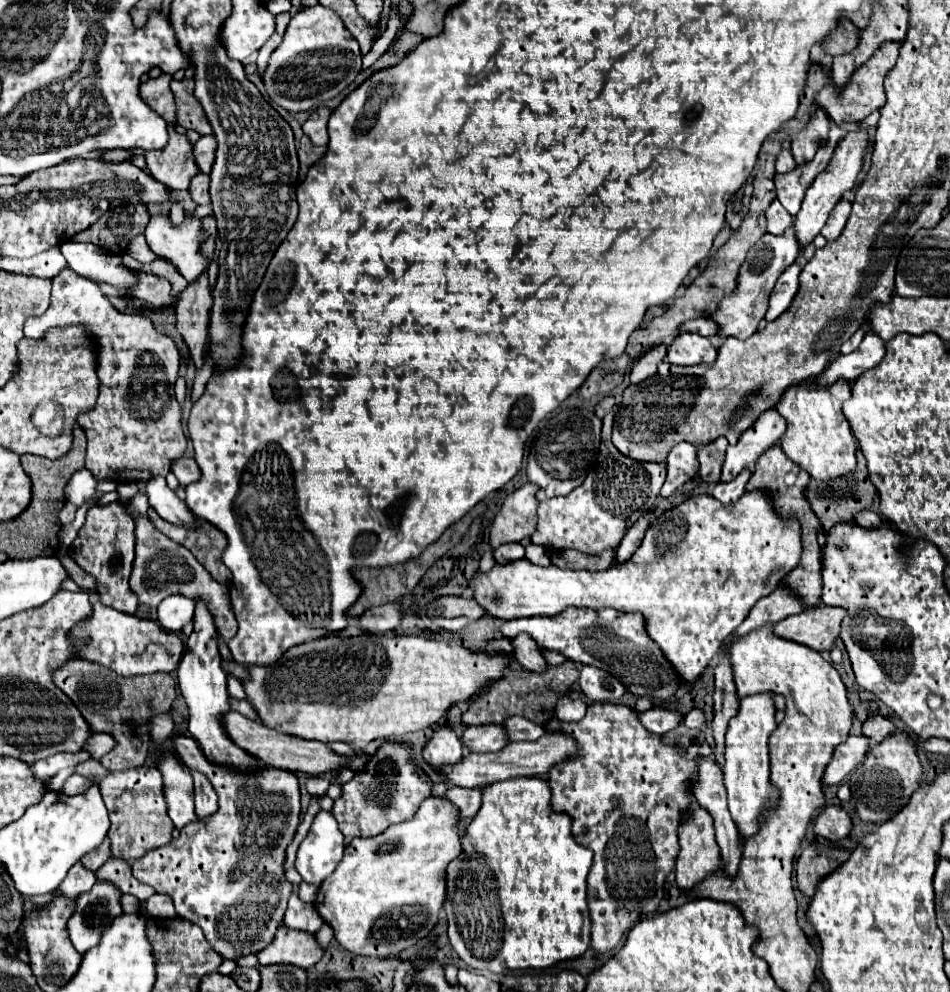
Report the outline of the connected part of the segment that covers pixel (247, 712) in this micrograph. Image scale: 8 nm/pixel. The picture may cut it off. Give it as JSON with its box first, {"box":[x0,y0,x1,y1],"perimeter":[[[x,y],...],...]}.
{"box":[229,698,257,720],"perimeter":[[[229,698],[229,704],[231,704],[231,710],[251,718],[251,720],[257,720],[257,714],[253,710],[253,706],[247,702],[247,700],[237,700],[237,698]]]}

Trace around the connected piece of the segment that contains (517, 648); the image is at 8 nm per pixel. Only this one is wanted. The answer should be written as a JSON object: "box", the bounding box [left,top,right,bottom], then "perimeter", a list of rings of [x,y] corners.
{"box":[511,632,547,672],"perimeter":[[[525,632],[517,634],[517,636],[511,640],[511,644],[513,644],[513,656],[515,656],[515,660],[517,660],[525,670],[543,672],[543,670],[547,668],[547,662],[545,662],[545,658],[543,658],[539,646],[535,644],[535,640],[533,640],[529,634],[525,634]]]}

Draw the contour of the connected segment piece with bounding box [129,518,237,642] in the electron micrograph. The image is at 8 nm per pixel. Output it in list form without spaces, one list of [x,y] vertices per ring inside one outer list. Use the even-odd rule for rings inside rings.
[[[139,518],[135,524],[137,524],[135,528],[137,544],[135,544],[135,562],[129,578],[129,588],[137,596],[139,604],[157,608],[157,604],[171,594],[183,594],[187,598],[203,598],[207,606],[211,606],[211,612],[215,614],[215,626],[219,630],[219,636],[225,642],[229,642],[237,632],[237,621],[229,604],[229,588],[213,580],[211,574],[197,562],[197,558],[187,548],[171,542],[167,536],[157,532],[147,518]]]

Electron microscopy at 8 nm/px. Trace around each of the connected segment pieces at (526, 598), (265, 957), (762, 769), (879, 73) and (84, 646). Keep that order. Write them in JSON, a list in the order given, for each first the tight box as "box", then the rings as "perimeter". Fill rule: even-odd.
[{"box":[469,488,801,682],"perimeter":[[[761,488],[761,490],[751,490],[751,492],[745,492],[743,498],[737,502],[737,504],[731,504],[731,506],[723,506],[719,500],[715,500],[711,494],[693,494],[689,496],[685,502],[681,502],[679,506],[675,506],[673,510],[667,510],[663,512],[659,518],[655,518],[651,522],[651,526],[647,528],[645,532],[645,538],[641,542],[641,546],[637,548],[637,552],[625,562],[621,564],[619,568],[609,568],[605,572],[587,572],[587,570],[581,570],[581,572],[573,572],[573,570],[561,570],[557,566],[547,566],[547,568],[541,568],[541,566],[535,566],[531,564],[527,558],[521,558],[521,560],[515,560],[515,562],[509,562],[509,564],[495,564],[489,572],[477,572],[475,578],[469,580],[469,588],[473,590],[473,598],[477,600],[477,604],[491,616],[495,618],[501,618],[501,620],[513,620],[513,618],[523,618],[523,616],[555,616],[559,612],[563,612],[565,608],[569,606],[577,606],[577,608],[593,608],[593,610],[599,610],[599,608],[615,608],[619,612],[641,612],[647,620],[647,632],[649,636],[659,644],[659,648],[663,650],[665,658],[675,666],[675,670],[681,674],[681,678],[685,682],[693,682],[695,678],[699,678],[703,674],[703,670],[707,668],[707,664],[711,662],[711,658],[719,652],[721,648],[721,642],[727,640],[735,628],[747,618],[749,610],[755,606],[755,602],[759,598],[763,598],[767,592],[775,590],[775,586],[797,566],[801,558],[801,524],[797,518],[787,518],[783,520],[777,510],[775,510],[775,504],[773,504],[773,496],[767,492],[767,488]]]},{"box":[257,926,325,968],"perimeter":[[[279,926],[273,942],[263,950],[259,950],[257,958],[259,958],[259,966],[295,964],[299,968],[309,968],[319,962],[323,952],[325,950],[319,948],[315,936],[287,926]]]},{"box":[723,692,777,838],"perimeter":[[[773,692],[745,696],[739,700],[739,712],[729,720],[725,734],[725,766],[723,766],[723,784],[729,798],[729,812],[739,826],[741,838],[757,832],[759,818],[767,802],[777,800],[777,790],[769,780],[769,750],[767,738],[777,728],[775,722],[775,702]]]},{"box":[817,42,901,122],"perimeter":[[[885,42],[881,44],[881,48],[877,50],[877,54],[867,60],[849,80],[847,88],[843,90],[843,94],[837,94],[833,90],[833,86],[827,86],[823,92],[819,92],[817,96],[817,104],[825,108],[825,112],[829,114],[829,118],[833,118],[835,122],[861,122],[865,120],[871,112],[881,110],[885,106],[885,90],[883,90],[883,78],[885,74],[895,66],[897,56],[899,56],[899,48],[901,42]]]},{"box":[69,602,183,676],"perimeter":[[[101,602],[93,604],[93,612],[79,620],[69,632],[71,646],[81,660],[95,662],[99,666],[111,668],[121,676],[173,672],[183,656],[183,640],[175,632],[163,630],[157,622],[149,618],[137,618],[133,614],[123,614]]]}]

